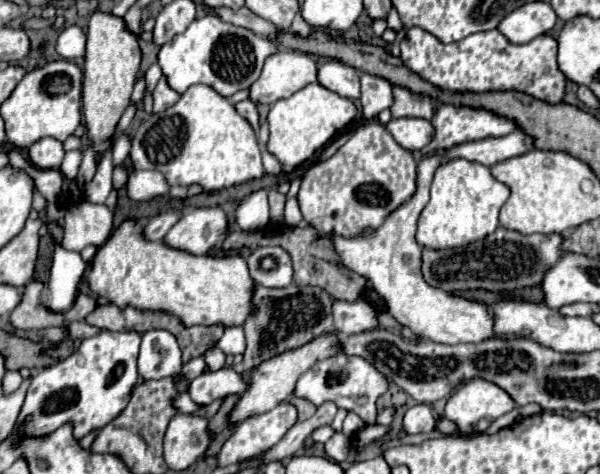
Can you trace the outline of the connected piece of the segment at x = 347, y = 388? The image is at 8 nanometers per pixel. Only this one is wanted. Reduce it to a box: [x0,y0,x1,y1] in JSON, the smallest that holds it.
[294,352,386,424]

